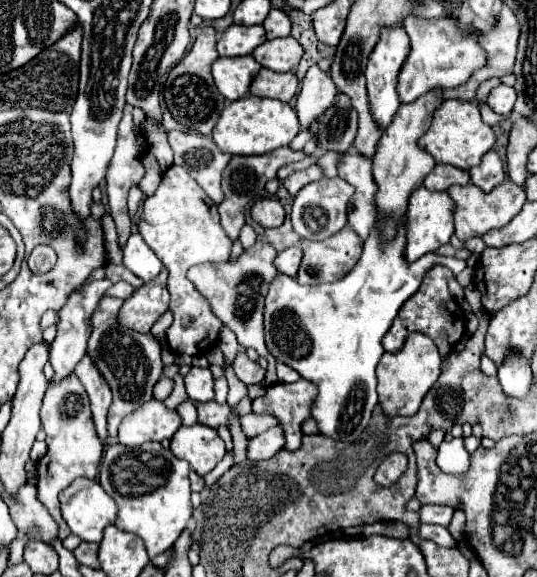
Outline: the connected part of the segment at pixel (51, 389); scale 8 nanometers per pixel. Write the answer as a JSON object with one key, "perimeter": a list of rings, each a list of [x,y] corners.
{"perimeter":[[[69,375],[61,379],[59,383],[49,383],[45,397],[43,397],[43,407],[41,407],[41,425],[47,433],[47,453],[37,465],[38,499],[49,511],[49,515],[55,519],[59,525],[59,537],[67,537],[71,531],[65,525],[61,513],[59,513],[59,499],[57,495],[73,483],[77,477],[95,477],[97,467],[103,455],[103,441],[99,439],[93,417],[91,417],[91,407],[89,407],[89,397],[85,395],[85,389],[81,387],[79,379],[75,375]]]}

